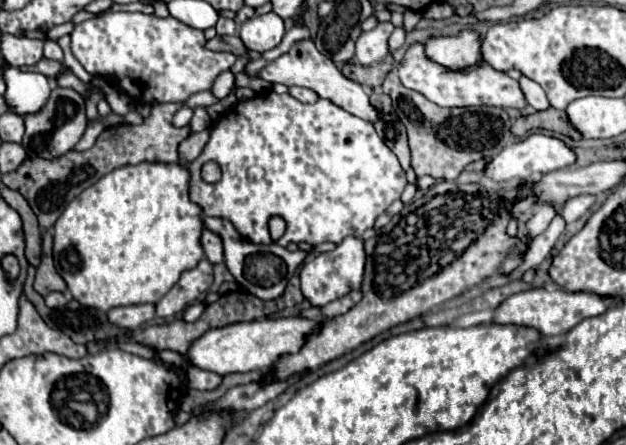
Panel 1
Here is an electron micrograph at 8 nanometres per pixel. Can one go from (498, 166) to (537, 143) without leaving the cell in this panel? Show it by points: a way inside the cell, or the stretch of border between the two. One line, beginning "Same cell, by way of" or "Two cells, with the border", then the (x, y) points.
Same cell, by way of (523, 160)

